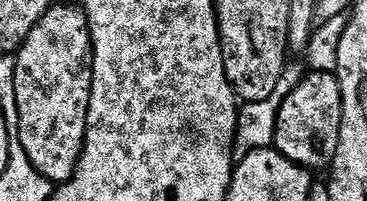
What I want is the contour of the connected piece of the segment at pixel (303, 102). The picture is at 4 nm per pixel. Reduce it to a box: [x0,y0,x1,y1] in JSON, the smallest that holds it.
[274,71,343,169]

